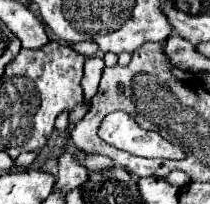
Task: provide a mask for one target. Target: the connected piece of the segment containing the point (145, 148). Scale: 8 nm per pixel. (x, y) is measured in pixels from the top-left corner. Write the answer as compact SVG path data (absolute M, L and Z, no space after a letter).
M124 111L110 113L102 125L98 135L116 149L124 149L132 155L144 155L146 158L178 160L185 157L182 149L174 147L166 139L162 139L154 131L144 131L138 123Z

